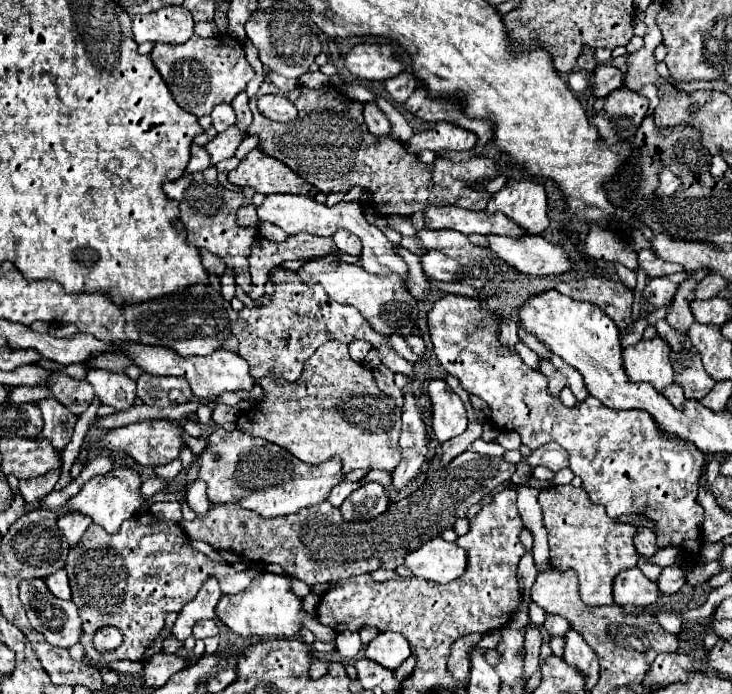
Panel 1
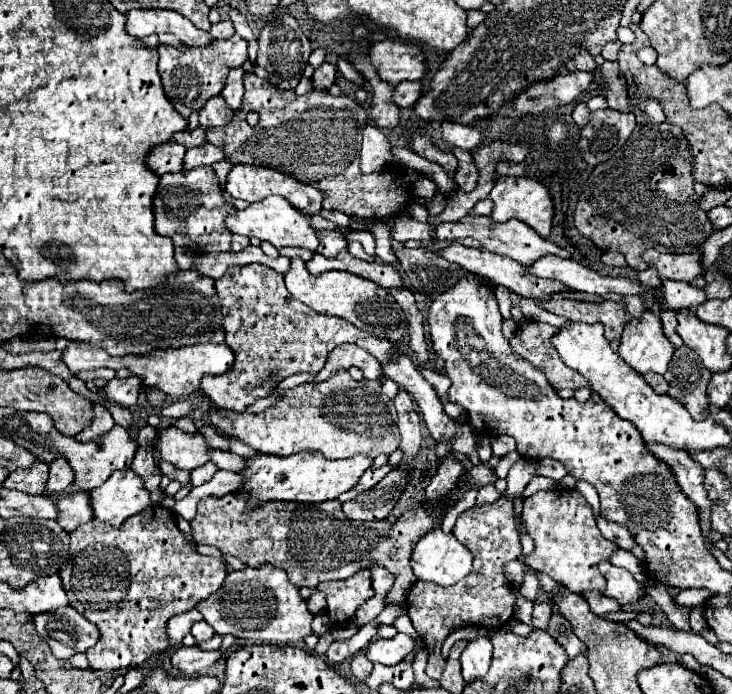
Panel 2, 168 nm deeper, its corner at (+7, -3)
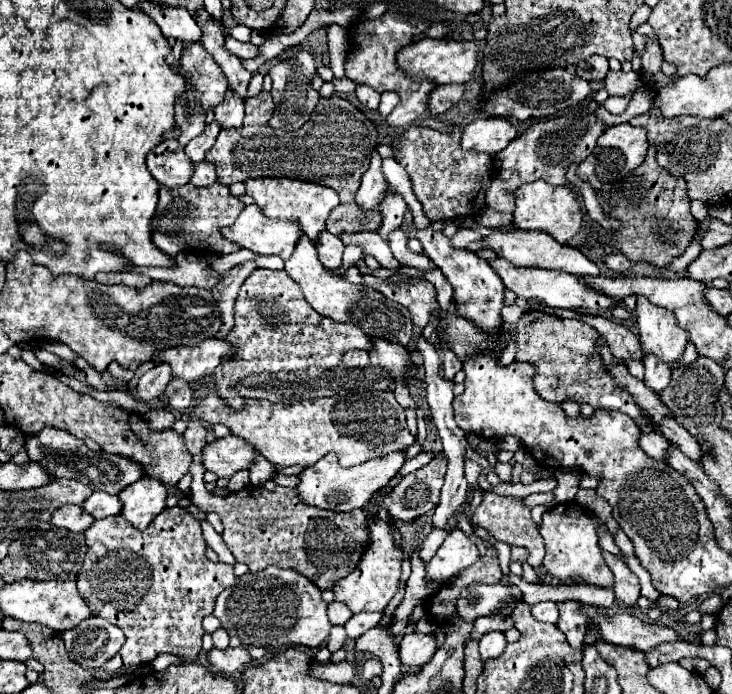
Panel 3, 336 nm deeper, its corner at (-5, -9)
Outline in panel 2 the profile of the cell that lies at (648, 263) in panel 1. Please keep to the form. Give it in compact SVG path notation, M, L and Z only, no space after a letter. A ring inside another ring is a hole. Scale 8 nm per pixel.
M648 250L644 256L644 262L654 266L662 280L694 280L696 276L704 274L702 268L702 254L700 250L690 254L660 254L658 250Z

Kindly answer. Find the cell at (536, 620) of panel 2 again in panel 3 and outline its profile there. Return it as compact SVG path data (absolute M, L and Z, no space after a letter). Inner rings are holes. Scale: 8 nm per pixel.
M540 602L534 604L530 608L530 614L538 620L538 622L550 622L556 624L558 622L558 606L554 602Z

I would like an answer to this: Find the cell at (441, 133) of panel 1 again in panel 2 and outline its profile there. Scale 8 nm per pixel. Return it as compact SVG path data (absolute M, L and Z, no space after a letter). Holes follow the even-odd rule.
M444 122L442 124L442 138L450 146L458 146L462 150L474 150L482 142L482 132L474 126Z

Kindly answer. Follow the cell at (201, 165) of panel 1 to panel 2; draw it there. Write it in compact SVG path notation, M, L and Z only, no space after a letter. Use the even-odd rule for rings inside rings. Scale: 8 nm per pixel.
M176 142L158 144L154 150L150 150L150 156L146 156L146 166L158 176L166 172L180 172L184 154L186 154L186 148Z

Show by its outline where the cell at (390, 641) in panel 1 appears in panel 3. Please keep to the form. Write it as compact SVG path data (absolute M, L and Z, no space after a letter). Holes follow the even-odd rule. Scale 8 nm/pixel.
M418 632L404 634L400 640L400 646L398 646L400 662L404 666L414 666L414 668L430 662L434 652L436 652L434 638L428 634L418 634Z

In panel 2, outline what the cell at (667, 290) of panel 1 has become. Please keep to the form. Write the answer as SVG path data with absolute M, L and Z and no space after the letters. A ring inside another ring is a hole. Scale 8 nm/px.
M666 280L662 284L662 298L672 308L690 308L690 310L696 310L696 306L708 300L702 288L696 288L690 282L674 282L674 280Z

